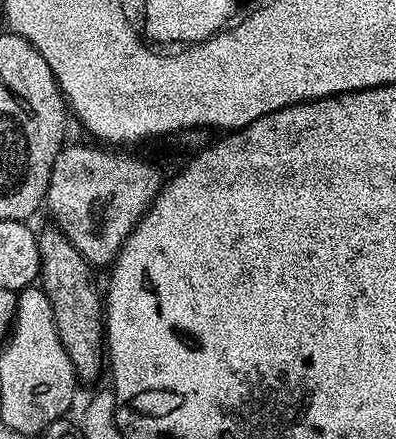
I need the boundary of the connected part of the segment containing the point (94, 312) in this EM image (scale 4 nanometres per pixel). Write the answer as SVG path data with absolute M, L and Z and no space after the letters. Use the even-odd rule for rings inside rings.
M49 227L36 233L38 255L40 256L39 288L44 290L46 299L50 299L54 311L54 323L60 333L62 347L74 363L76 376L81 382L96 381L100 372L106 369L106 333L104 328L102 297L92 286L93 266L70 243L61 229Z

